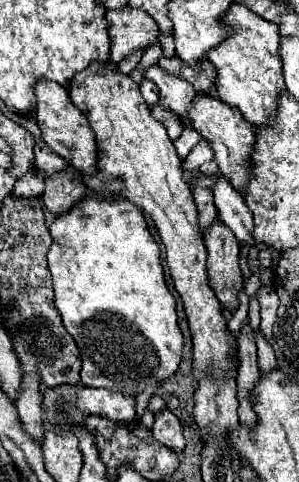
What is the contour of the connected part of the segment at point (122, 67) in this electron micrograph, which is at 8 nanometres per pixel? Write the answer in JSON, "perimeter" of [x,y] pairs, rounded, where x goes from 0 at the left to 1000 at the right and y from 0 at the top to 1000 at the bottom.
{"perimeter":[[[438,112],[431,120],[418,120],[411,129],[398,129],[398,133],[385,133],[385,141],[391,141],[391,149],[405,149],[405,154],[431,154],[458,133],[465,133],[465,124],[472,124],[472,116],[478,112]]]}

